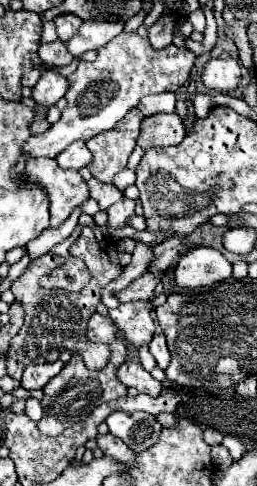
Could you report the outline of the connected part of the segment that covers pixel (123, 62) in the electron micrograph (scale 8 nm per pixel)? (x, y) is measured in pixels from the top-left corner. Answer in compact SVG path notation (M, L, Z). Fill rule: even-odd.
M137 33L117 35L97 51L97 59L93 63L81 61L77 71L69 75L71 87L65 95L67 109L63 111L61 119L43 135L31 135L23 145L23 153L35 157L57 157L69 143L87 141L103 131L113 129L115 123L121 121L141 97L165 91L175 93L181 89L189 81L193 63L195 55L189 49L177 49L175 45L169 45L161 51L155 51L149 41Z

